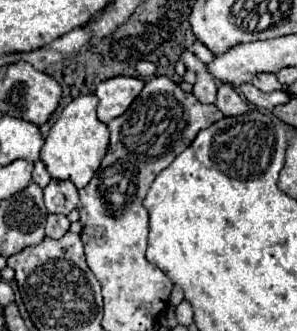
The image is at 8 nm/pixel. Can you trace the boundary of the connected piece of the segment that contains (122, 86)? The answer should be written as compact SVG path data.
M115 76L101 82L95 90L99 98L99 108L97 108L99 120L107 124L113 118L121 116L129 108L129 104L139 96L143 86L145 86L143 80L131 76Z

